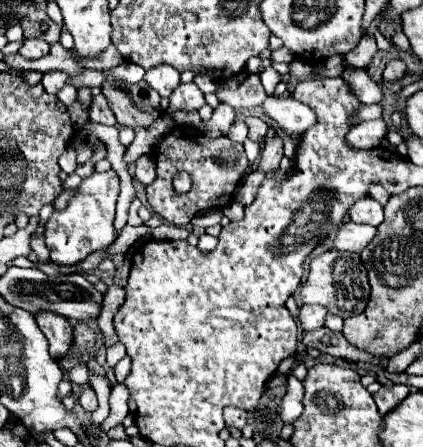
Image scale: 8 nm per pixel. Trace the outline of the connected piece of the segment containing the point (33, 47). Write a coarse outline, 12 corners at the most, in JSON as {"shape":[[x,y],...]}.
{"shape":[[28,38],[20,46],[24,58],[46,56],[50,52],[44,40]]}

